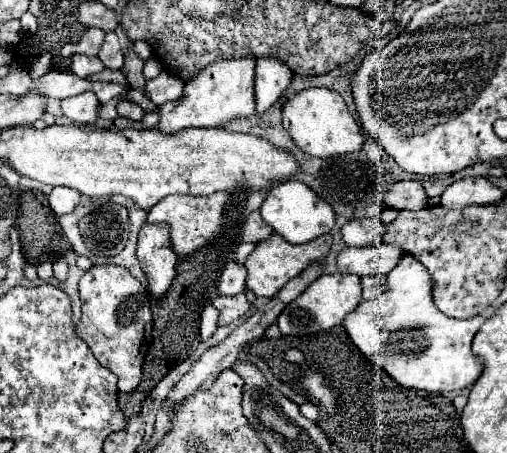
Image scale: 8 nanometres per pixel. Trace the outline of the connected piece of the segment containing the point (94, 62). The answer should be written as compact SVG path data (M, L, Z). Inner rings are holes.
M72 54L70 56L70 62L72 62L72 72L80 78L86 78L86 76L92 76L96 72L100 72L104 66L102 66L102 60L98 56L84 56L84 54Z

